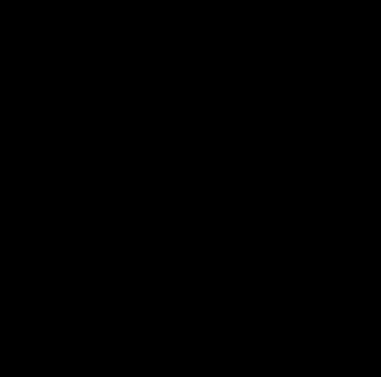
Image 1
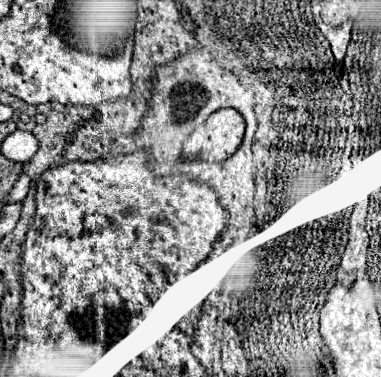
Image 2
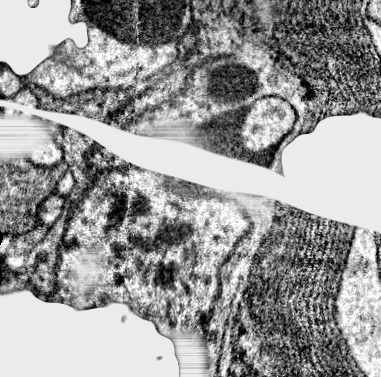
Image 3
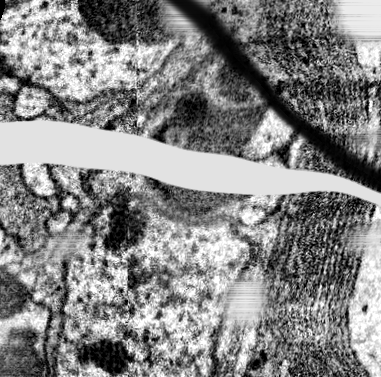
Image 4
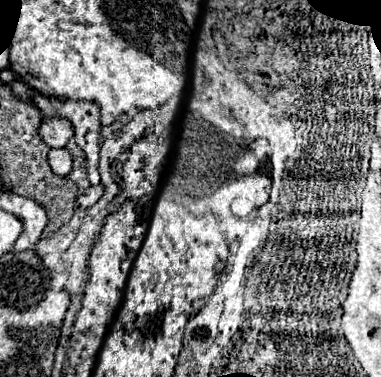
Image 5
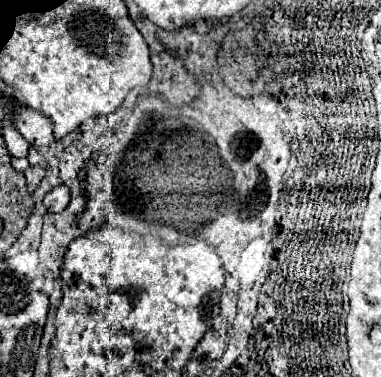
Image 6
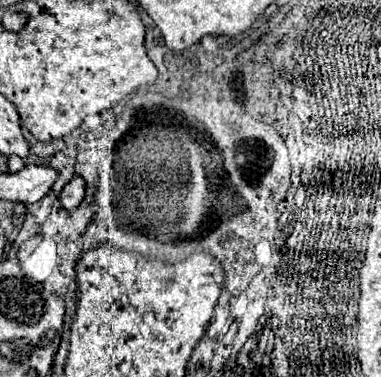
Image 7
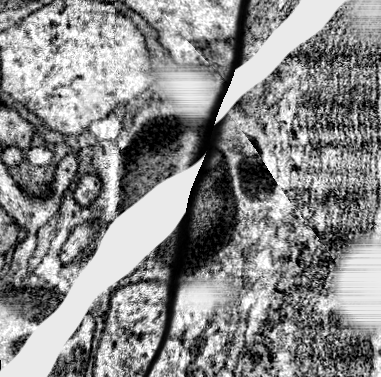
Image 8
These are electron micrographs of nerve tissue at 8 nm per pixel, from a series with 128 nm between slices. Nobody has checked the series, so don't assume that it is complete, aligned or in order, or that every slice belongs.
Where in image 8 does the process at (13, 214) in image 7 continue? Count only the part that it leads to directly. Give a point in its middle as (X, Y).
(1, 232)

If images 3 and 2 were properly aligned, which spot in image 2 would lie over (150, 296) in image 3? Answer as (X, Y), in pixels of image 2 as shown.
(124, 279)

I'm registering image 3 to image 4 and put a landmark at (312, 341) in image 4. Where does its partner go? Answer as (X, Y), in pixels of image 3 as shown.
(306, 330)

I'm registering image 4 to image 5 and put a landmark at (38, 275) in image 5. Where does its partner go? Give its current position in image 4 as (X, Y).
(24, 287)

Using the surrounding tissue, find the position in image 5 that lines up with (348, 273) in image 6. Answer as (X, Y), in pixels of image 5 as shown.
(360, 258)

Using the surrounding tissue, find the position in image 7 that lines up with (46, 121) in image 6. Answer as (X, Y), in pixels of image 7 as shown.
(42, 127)

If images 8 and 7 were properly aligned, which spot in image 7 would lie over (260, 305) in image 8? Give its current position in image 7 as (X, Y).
(264, 292)

